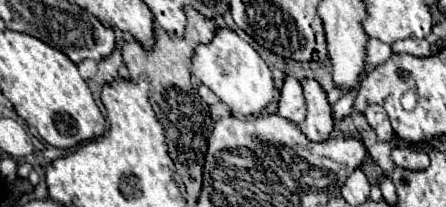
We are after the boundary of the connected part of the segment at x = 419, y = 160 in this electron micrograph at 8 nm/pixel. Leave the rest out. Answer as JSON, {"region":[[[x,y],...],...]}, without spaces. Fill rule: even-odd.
{"region":[[[393,147],[391,149],[391,159],[397,167],[403,169],[411,169],[411,171],[419,171],[425,169],[429,165],[429,157],[423,151],[415,151],[415,149],[407,149],[407,147]]]}

